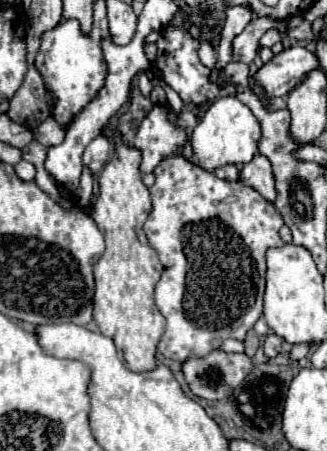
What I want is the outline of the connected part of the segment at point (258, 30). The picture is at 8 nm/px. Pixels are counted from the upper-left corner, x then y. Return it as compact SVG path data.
M274 16L252 18L250 24L244 28L244 32L240 36L236 36L236 40L234 40L234 60L252 64L254 54L258 54L258 42L260 42L262 34L268 30L286 32L286 28L288 28L288 20L280 20Z

